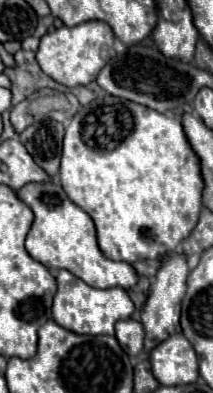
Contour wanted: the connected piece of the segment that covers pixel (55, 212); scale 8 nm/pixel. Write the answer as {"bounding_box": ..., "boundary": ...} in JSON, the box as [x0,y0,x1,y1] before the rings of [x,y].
{"bounding_box":[18,181,138,289],"boundary":[[[56,181],[28,183],[18,191],[18,197],[34,211],[34,223],[26,239],[26,251],[30,253],[32,259],[42,263],[50,271],[66,269],[84,283],[88,283],[90,287],[98,289],[110,289],[110,287],[130,289],[138,283],[138,273],[130,263],[110,261],[104,257],[104,253],[96,243],[96,231],[90,215],[68,199],[60,183]]]}

